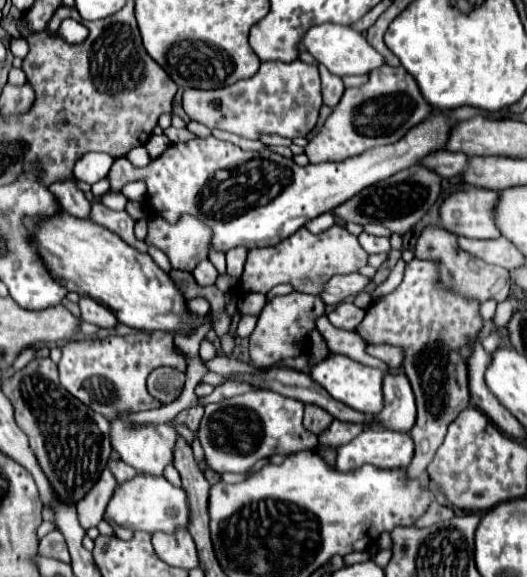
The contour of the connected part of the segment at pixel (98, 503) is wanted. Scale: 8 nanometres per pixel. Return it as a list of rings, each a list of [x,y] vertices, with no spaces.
[[[105,469],[101,475],[101,481],[95,483],[95,489],[89,491],[89,495],[85,495],[77,503],[77,517],[85,529],[97,527],[97,523],[103,519],[105,507],[113,491],[115,491],[115,479],[111,479],[111,473]]]

